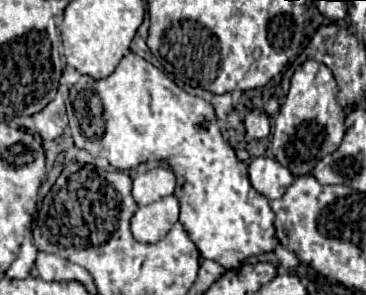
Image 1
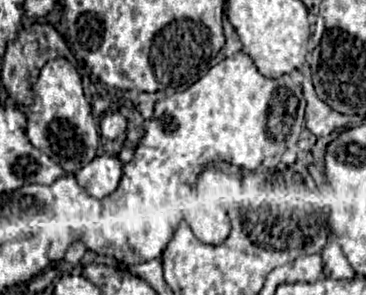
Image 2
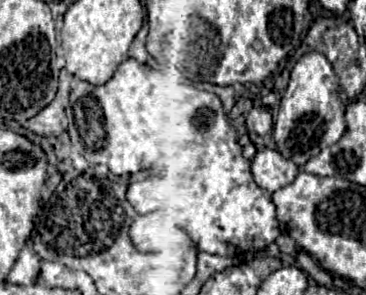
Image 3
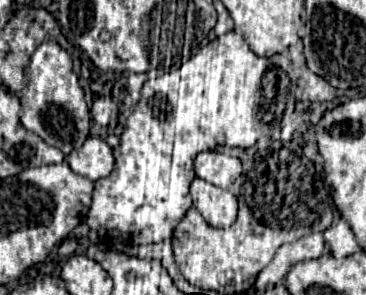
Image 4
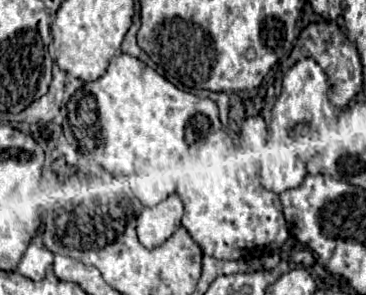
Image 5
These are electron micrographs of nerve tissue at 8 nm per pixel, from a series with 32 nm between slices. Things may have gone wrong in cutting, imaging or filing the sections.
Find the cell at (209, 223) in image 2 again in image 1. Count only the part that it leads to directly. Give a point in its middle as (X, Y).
(150, 224)

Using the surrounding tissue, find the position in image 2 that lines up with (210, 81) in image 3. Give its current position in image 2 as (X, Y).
(160, 86)

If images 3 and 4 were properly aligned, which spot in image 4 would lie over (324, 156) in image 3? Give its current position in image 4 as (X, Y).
(41, 147)

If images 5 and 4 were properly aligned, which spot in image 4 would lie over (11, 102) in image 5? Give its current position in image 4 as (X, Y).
(345, 76)

